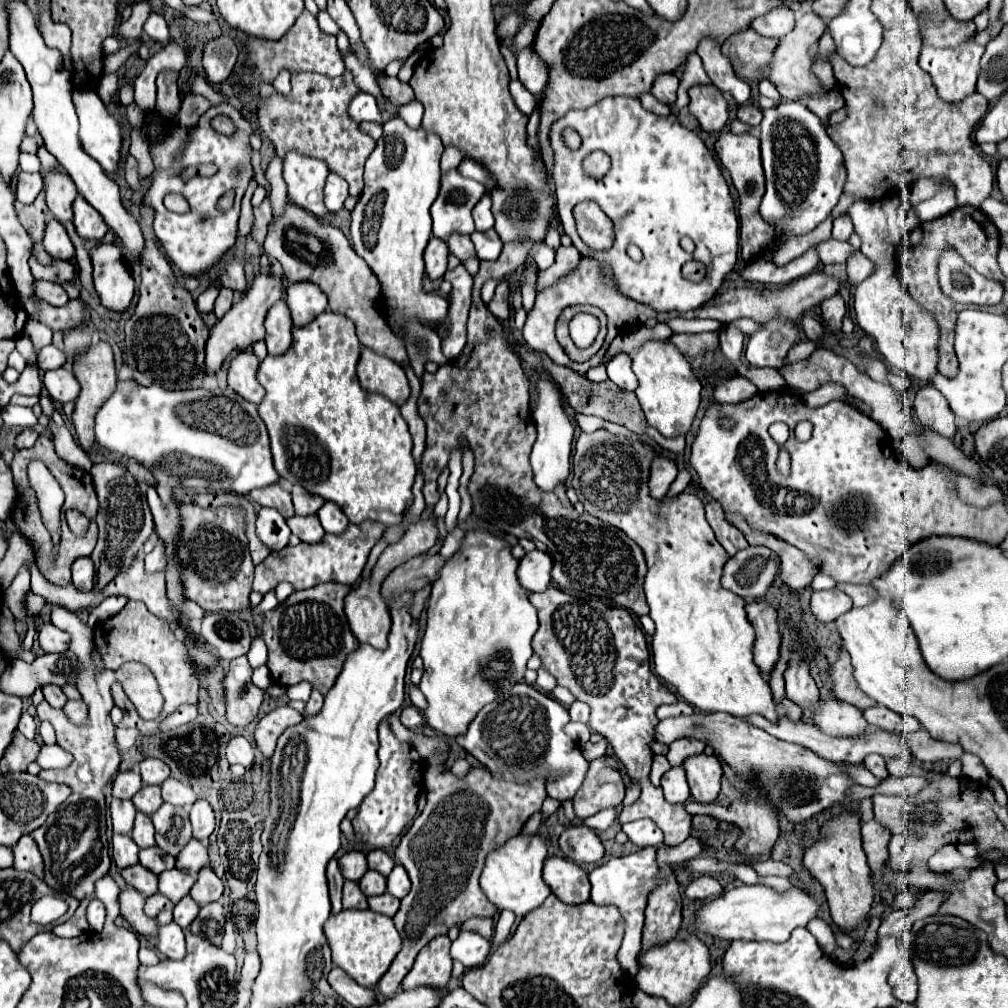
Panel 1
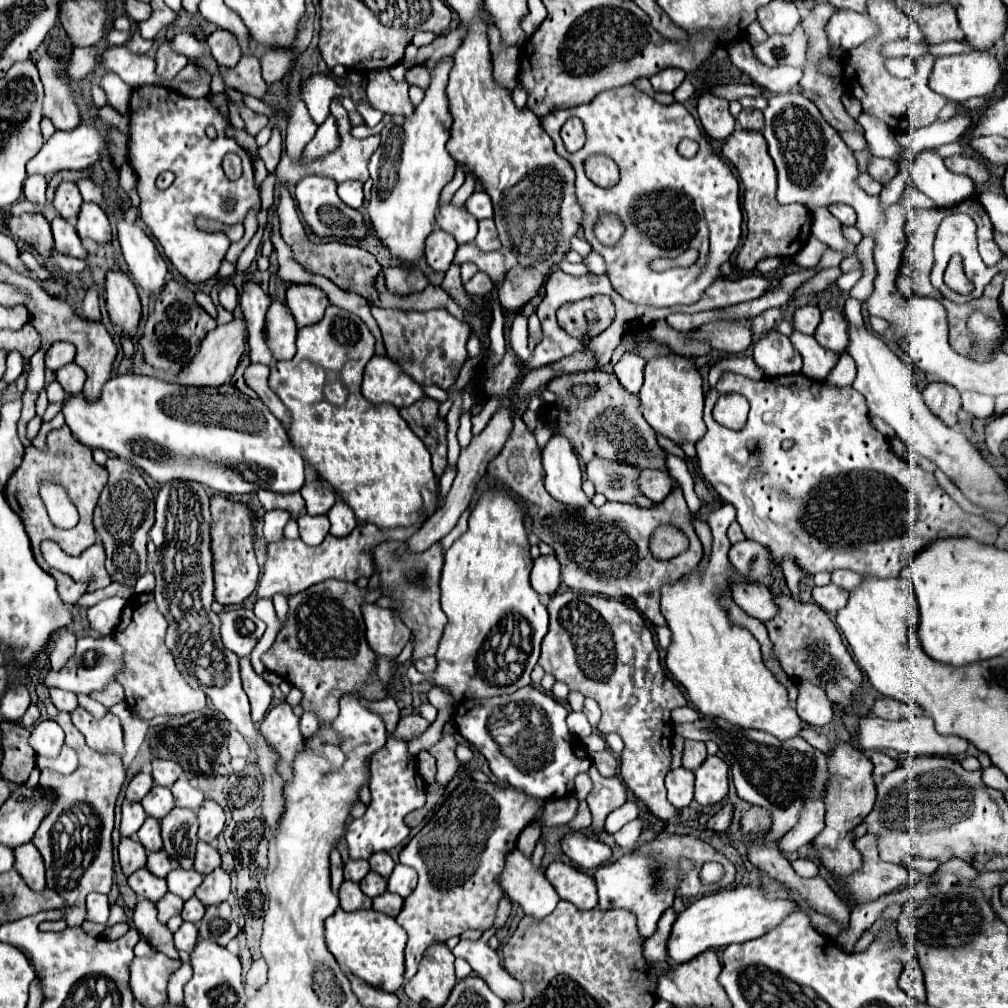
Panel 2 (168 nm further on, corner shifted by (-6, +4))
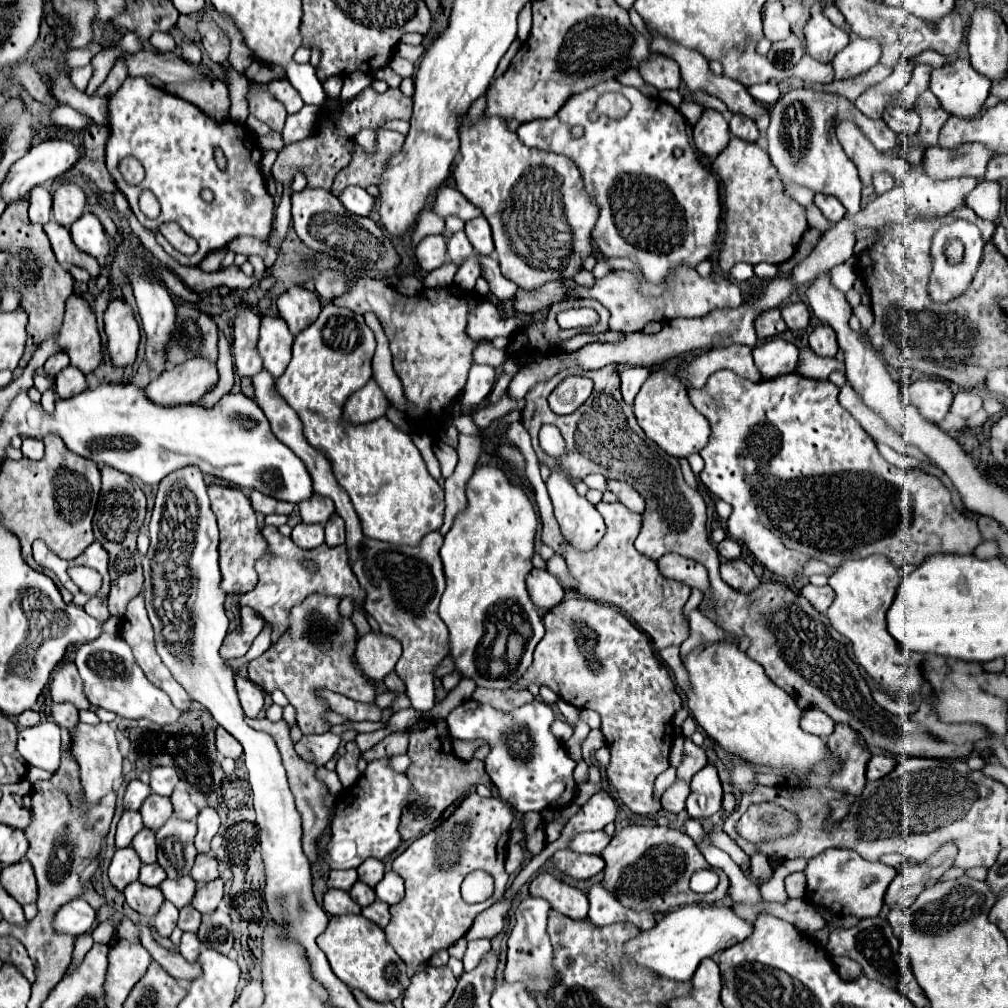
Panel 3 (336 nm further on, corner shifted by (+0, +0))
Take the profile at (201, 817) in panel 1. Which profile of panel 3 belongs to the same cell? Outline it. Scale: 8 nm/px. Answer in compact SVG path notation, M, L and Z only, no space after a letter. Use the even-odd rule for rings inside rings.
M205 807L197 815L197 837L195 837L195 847L199 853L209 853L209 843L215 837L219 829L219 815L213 807Z

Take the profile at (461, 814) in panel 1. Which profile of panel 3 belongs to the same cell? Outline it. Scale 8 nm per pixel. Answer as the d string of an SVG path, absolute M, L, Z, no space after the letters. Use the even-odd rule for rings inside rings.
M473 791L447 821L413 841L393 861L393 869L405 881L405 897L391 905L391 921L385 927L385 935L411 973L417 967L427 965L435 951L447 949L457 939L465 937L475 917L503 897L509 881L509 875L505 873L505 855L511 823L513 807L509 803L499 797L483 799ZM475 869L483 869L495 877L495 893L483 903L469 905L461 899L459 889L463 879Z

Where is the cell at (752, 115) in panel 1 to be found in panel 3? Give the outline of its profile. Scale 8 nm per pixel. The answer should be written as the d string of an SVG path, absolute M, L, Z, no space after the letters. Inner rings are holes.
M733 115L729 121L729 129L739 139L745 139L745 141L757 141L759 139L759 129L757 129L755 121L747 115Z

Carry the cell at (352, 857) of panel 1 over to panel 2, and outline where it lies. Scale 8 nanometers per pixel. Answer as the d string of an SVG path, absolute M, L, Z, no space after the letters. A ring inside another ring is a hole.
M359 859L359 861L347 861L345 863L345 879L347 881L361 881L367 873L369 873L369 863L367 861L363 861L363 859Z

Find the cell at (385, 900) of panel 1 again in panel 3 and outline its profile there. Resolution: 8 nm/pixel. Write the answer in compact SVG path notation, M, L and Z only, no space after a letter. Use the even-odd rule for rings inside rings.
M375 901L375 903L371 903L369 907L363 907L361 915L367 917L369 921L377 923L379 927L385 927L385 925L389 923L389 919L391 919L391 915L389 915L389 905L383 903L383 901Z

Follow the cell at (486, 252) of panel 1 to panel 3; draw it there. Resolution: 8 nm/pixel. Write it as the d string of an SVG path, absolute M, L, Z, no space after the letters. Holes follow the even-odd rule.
M477 217L477 219L467 221L465 223L465 233L467 233L473 249L479 255L491 255L495 251L493 249L493 239L491 239L491 227L489 227L487 219Z

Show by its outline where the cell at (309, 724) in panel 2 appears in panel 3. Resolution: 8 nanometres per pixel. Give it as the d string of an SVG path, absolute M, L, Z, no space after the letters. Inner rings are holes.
M323 733L323 735L303 735L297 745L295 751L303 757L309 759L311 763L315 763L317 767L323 767L329 759L333 759L337 747L339 747L341 737L333 735L333 733Z

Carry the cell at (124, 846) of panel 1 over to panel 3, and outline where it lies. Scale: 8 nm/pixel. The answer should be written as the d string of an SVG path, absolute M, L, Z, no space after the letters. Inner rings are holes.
M133 847L117 849L113 855L113 861L109 865L109 879L119 891L123 891L125 885L137 881L139 867L141 867L141 859Z

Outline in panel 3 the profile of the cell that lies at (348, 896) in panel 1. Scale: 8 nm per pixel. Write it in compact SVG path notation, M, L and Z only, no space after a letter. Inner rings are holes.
M329 889L323 897L323 909L329 915L345 915L345 913L361 913L361 907L351 899L347 891Z

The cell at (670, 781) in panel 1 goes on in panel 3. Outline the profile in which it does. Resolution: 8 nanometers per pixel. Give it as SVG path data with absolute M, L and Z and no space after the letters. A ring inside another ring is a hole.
M677 779L663 795L661 795L661 805L669 813L681 813L685 809L685 799L689 797L689 783L683 779Z

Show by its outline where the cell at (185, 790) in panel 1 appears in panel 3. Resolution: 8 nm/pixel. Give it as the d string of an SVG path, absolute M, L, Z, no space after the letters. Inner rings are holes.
M175 789L173 795L171 795L171 803L173 803L173 815L179 817L179 819L193 821L197 817L197 813L199 813L197 805L189 799L189 793L187 791Z

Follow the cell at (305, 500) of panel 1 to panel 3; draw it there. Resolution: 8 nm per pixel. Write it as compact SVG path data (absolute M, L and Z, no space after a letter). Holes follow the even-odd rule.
M313 493L309 499L299 503L299 511L301 511L303 523L321 523L323 525L331 517L335 507L333 507L331 499Z

